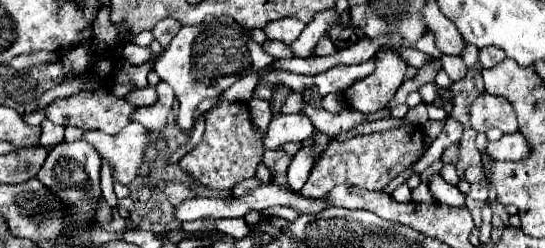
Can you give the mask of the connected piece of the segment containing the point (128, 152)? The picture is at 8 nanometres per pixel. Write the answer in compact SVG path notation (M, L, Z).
M132 121L118 135L106 135L100 131L84 131L80 127L68 127L64 139L76 141L76 139L84 139L84 135L86 135L86 141L100 153L100 157L112 165L114 177L122 185L130 185L138 175L146 149L150 147L150 133L144 127L140 127L140 123Z

